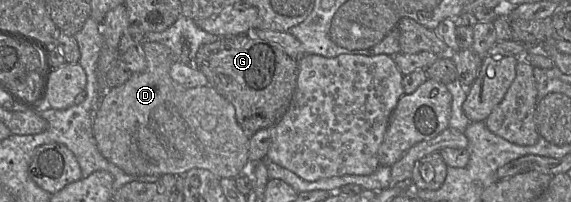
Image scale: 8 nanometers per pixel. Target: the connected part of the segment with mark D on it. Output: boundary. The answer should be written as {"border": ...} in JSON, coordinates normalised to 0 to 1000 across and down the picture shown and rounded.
{"border":[[[250,203],[245,248],[256,292],[256,342],[231,366],[219,416],[187,441],[165,564],[163,668],[175,757],[235,871],[320,871],[335,837],[361,837],[384,886],[412,886],[433,847],[438,673],[415,609],[408,520],[366,421],[331,441],[303,401],[298,337],[306,282],[291,228]]]}

